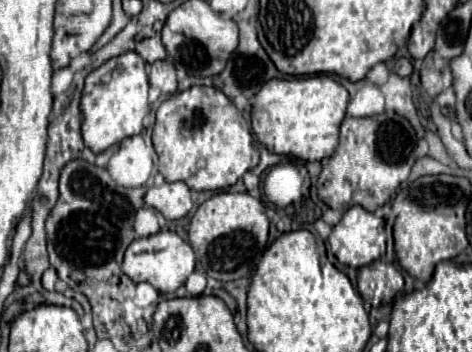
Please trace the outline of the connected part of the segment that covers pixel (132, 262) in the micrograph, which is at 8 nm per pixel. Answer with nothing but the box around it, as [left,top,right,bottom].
[122,230,196,294]

